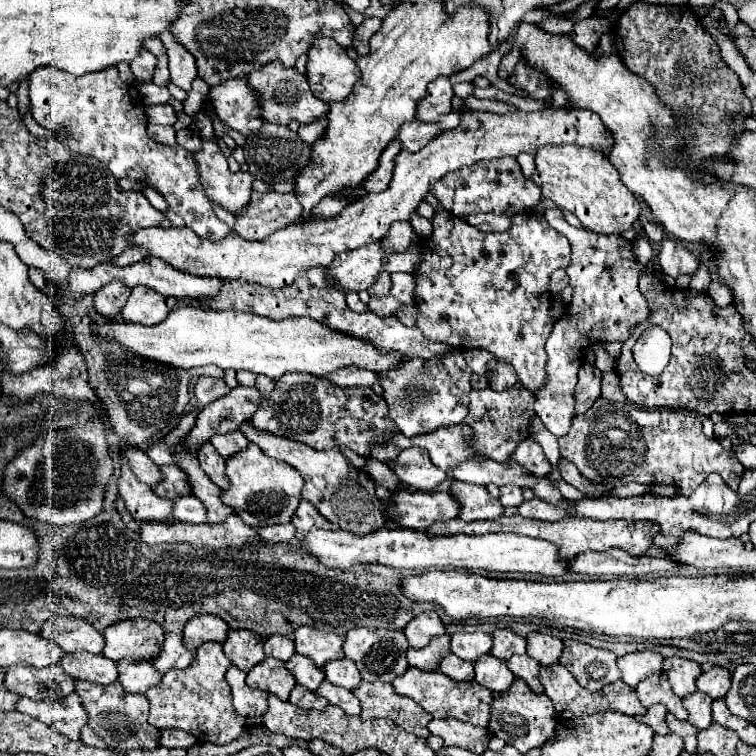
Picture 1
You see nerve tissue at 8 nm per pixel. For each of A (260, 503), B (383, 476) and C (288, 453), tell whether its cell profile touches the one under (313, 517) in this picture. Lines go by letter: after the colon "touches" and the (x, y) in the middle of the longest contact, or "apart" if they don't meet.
A: touches (295, 509)
B: apart
C: touches (319, 511)

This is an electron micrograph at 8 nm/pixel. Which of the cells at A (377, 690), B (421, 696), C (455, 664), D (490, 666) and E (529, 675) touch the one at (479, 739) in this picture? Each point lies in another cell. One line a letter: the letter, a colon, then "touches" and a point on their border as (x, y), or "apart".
A: touches (427, 726)
B: touches (461, 721)
C: apart
D: apart
E: apart

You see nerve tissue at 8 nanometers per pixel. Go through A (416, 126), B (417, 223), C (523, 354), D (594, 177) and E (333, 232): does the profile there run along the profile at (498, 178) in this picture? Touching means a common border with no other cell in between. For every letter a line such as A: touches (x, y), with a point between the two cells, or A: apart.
A: apart
B: apart
C: touches (472, 225)
D: touches (536, 184)
E: touches (470, 166)

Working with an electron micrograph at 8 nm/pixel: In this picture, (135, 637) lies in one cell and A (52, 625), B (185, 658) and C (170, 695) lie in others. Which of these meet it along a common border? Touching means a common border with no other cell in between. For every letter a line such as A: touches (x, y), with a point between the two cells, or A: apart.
A: touches (104, 642)
B: touches (161, 647)
C: apart

